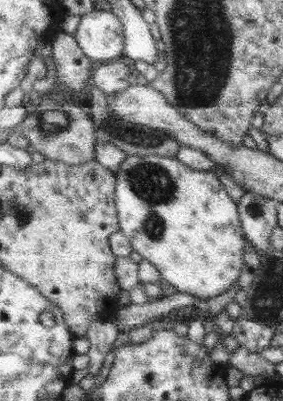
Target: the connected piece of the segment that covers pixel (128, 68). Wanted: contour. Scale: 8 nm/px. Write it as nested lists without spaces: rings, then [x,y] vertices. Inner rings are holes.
[[[124,59],[99,63],[93,67],[92,83],[112,97],[130,86],[128,77],[134,72],[131,63]]]

